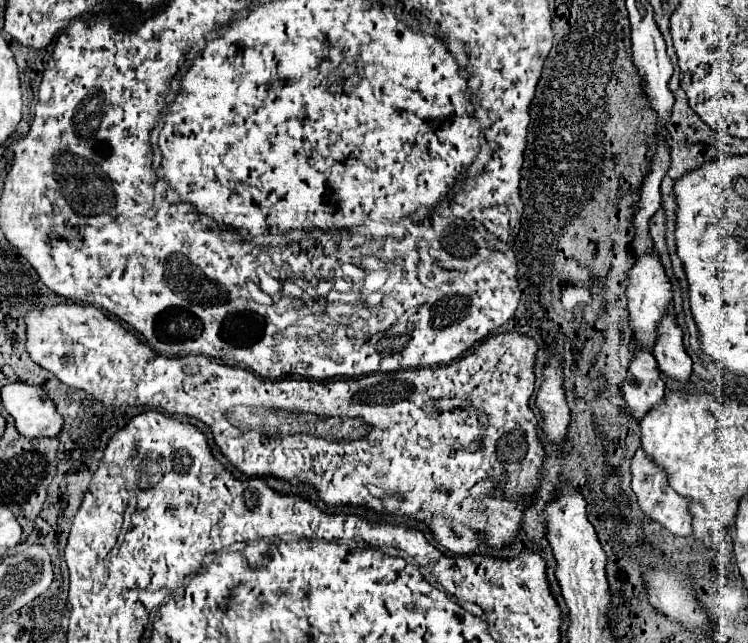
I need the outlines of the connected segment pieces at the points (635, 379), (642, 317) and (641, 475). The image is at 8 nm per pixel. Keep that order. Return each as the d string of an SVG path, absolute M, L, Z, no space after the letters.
M638 351L630 361L624 381L624 397L632 415L640 421L648 409L662 403L664 391L666 385L652 351Z
M650 251L636 259L634 267L628 273L626 297L628 297L628 311L630 311L630 327L634 331L634 347L650 349L658 337L658 325L666 311L666 305L672 301L672 283L668 281L656 251Z
M642 447L632 457L632 489L638 497L638 503L646 515L650 515L654 521L658 521L662 527L666 527L674 535L692 535L692 515L688 509L688 499L678 495L668 483L666 483L666 471L662 471L644 451Z

